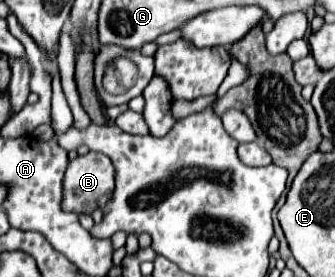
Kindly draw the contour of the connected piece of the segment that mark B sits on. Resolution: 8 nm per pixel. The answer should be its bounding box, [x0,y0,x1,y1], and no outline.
[62,151,114,215]

